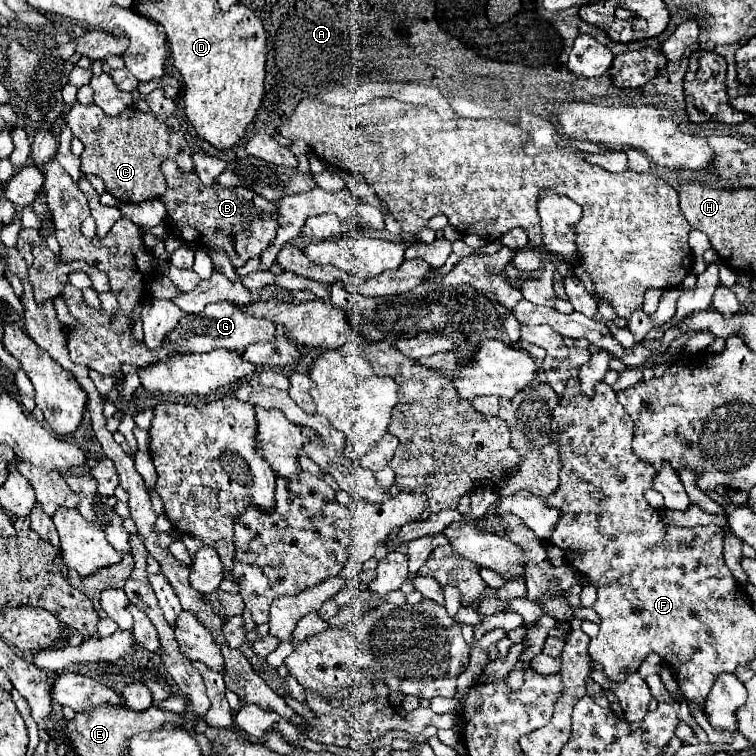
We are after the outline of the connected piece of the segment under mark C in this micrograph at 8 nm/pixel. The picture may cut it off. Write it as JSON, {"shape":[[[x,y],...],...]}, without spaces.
{"shape":[[[74,103],[70,113],[66,115],[66,123],[72,129],[74,137],[78,137],[84,143],[84,153],[80,157],[82,171],[86,175],[100,177],[106,185],[106,191],[124,203],[140,203],[140,201],[156,199],[166,191],[166,185],[160,173],[160,165],[164,159],[176,161],[182,171],[192,171],[194,163],[192,163],[190,151],[192,155],[206,153],[224,161],[228,159],[226,155],[230,153],[230,151],[218,151],[212,145],[206,145],[206,141],[198,139],[194,133],[194,127],[186,121],[182,109],[178,109],[166,121],[158,121],[154,113],[142,113],[134,107],[122,111],[116,117],[110,117],[110,115],[104,115],[102,109],[98,109],[96,105]]]}

